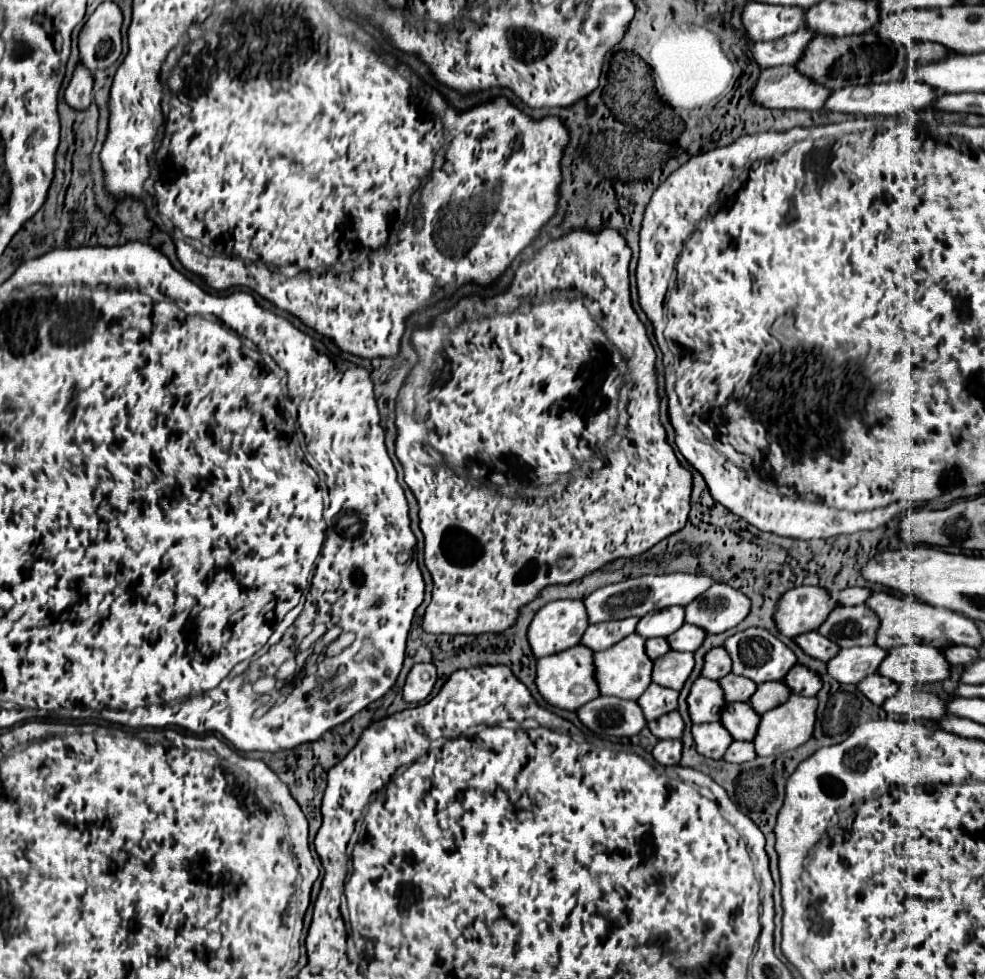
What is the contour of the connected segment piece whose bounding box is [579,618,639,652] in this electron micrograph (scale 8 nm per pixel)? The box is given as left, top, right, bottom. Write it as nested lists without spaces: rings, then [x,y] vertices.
[[[625,618],[621,622],[601,622],[601,624],[593,624],[585,630],[583,638],[581,638],[581,646],[587,646],[593,652],[599,650],[607,650],[609,646],[617,644],[619,640],[623,640],[625,636],[635,632],[639,618]]]

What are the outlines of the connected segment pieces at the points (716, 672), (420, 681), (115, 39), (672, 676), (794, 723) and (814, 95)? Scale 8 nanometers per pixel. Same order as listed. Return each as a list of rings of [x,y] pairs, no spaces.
[[[723,646],[719,648],[713,648],[705,654],[705,664],[703,664],[703,670],[701,670],[701,676],[709,678],[709,680],[717,680],[717,678],[723,678],[725,674],[729,674],[731,662],[729,662],[729,654]]]
[[[415,664],[407,676],[407,682],[403,686],[403,700],[405,702],[423,702],[437,680],[437,668],[433,664]]]
[[[103,2],[87,18],[79,34],[79,58],[91,72],[107,70],[121,56],[123,16],[115,2]]]
[[[671,650],[653,662],[651,682],[659,684],[663,688],[681,690],[693,670],[693,664],[695,662],[693,662],[691,652],[673,652]]]
[[[791,696],[785,704],[773,708],[769,714],[761,716],[759,730],[753,738],[755,754],[757,756],[773,756],[783,754],[787,750],[793,750],[807,742],[813,734],[815,726],[815,710],[817,710],[817,698],[805,698],[805,696]]]
[[[777,66],[761,70],[755,88],[751,92],[751,102],[769,110],[821,110],[829,90],[805,82],[793,66]]]

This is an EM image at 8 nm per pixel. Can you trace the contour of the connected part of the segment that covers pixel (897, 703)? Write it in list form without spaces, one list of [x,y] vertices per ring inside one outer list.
[[[899,690],[895,696],[885,700],[883,708],[915,720],[939,720],[945,716],[945,702],[935,694],[919,690]]]

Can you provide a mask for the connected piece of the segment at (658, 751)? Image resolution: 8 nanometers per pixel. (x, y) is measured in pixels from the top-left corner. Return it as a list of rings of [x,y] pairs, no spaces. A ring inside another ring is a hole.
[[[659,740],[653,748],[653,758],[663,766],[679,764],[681,758],[681,742],[679,740]]]

